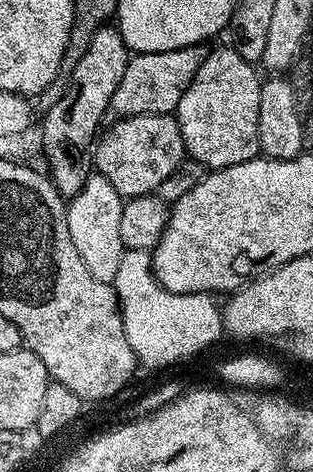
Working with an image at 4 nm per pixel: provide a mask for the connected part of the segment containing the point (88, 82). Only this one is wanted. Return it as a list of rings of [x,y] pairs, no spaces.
[[[117,27],[101,28],[88,45],[88,54],[84,54],[84,58],[76,62],[76,70],[72,70],[72,82],[68,90],[51,108],[45,109],[46,117],[42,120],[42,152],[50,163],[48,175],[63,198],[80,194],[92,174],[91,148],[103,127],[102,119],[107,119],[112,94],[116,94],[120,78],[124,78],[124,70],[131,55],[131,49],[127,48]]]

